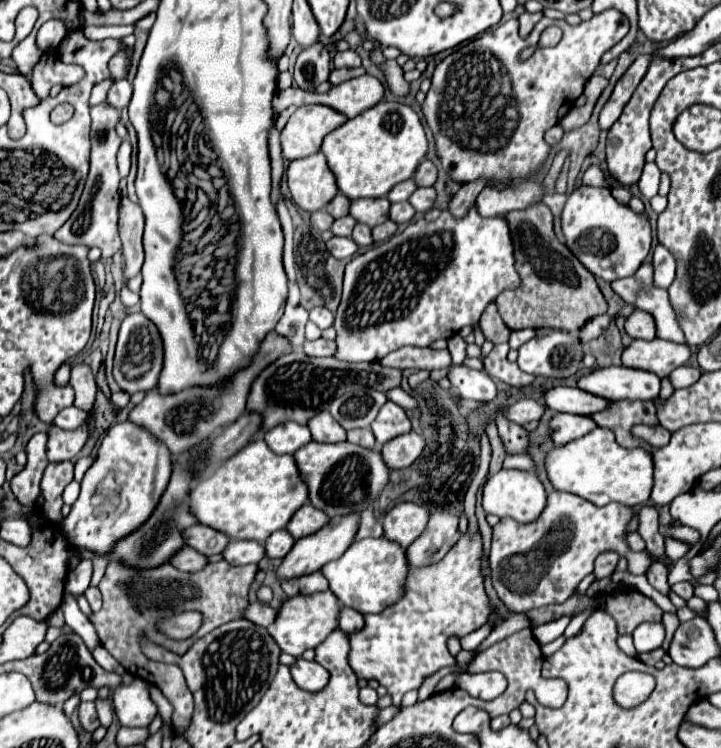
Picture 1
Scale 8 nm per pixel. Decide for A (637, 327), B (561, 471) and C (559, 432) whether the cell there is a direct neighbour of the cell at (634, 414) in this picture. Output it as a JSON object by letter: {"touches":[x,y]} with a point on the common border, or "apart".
{"A":"apart","B":{"touches":[619,442]},"C":{"touches":[593,421]}}

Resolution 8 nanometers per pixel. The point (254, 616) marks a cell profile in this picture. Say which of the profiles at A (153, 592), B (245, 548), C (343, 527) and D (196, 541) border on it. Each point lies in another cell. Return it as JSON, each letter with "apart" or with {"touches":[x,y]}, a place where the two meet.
{"A":{"touches":[244,607]},"B":"apart","C":"apart","D":"apart"}

